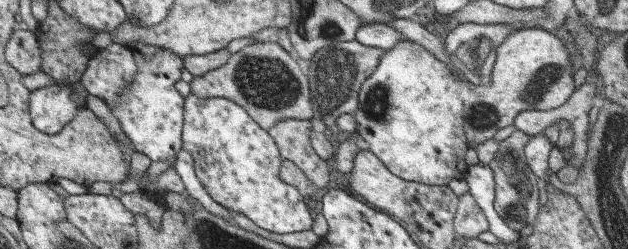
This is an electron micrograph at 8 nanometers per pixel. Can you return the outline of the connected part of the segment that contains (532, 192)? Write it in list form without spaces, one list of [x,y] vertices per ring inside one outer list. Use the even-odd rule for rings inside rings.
[[[515,129],[510,136],[498,141],[498,151],[492,157],[492,164],[487,164],[493,169],[495,194],[493,209],[508,228],[518,233],[524,233],[528,229],[539,209],[538,188],[534,187],[531,179],[533,173],[530,168],[526,168],[527,164],[523,154],[523,148],[528,139],[530,139],[528,134]]]

